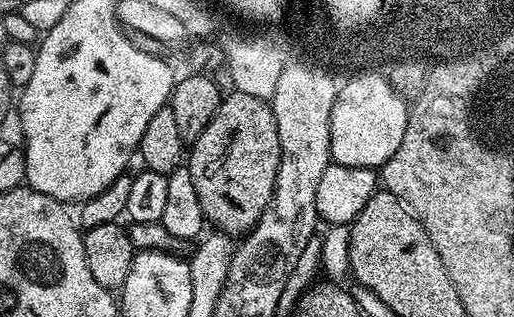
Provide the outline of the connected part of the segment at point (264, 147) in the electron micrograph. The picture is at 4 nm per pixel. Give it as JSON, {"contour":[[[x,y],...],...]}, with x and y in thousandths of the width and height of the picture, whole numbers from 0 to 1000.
{"contour":[[[440,293],[426,341],[374,451],[364,530],[379,568],[401,703],[447,744],[475,744],[498,713],[531,628],[547,517],[547,454],[529,331],[498,293]]]}

